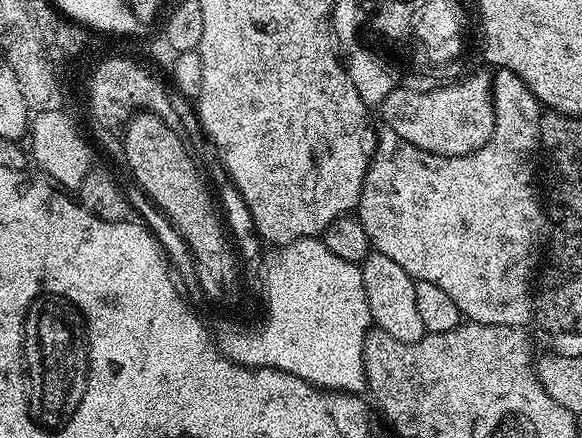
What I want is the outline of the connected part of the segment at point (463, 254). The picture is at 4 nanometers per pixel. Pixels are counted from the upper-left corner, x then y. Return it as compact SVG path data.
M528 91L522 93L502 93L494 94L494 130L484 147L472 151L468 155L456 155L455 157L445 157L444 155L432 155L428 151L420 151L420 147L412 147L408 139L400 139L396 131L386 129L378 133L378 142L373 153L370 154L370 166L364 179L362 194L358 200L356 216L358 222L364 227L368 235L371 246L377 252L388 255L408 275L415 281L424 283L436 283L436 287L441 287L452 303L456 303L459 314L466 321L475 321L485 325L517 325L526 327L531 324L534 315L534 293L532 290L536 285L536 270L540 265L540 253L538 248L544 245L544 230L548 225L548 218L544 212L543 202L540 200L540 185L534 182L534 169L536 173L536 158L540 153L538 136L540 135L540 119L544 109L539 105L538 100Z

